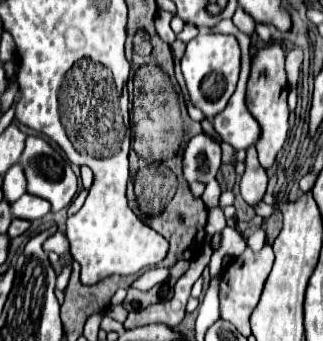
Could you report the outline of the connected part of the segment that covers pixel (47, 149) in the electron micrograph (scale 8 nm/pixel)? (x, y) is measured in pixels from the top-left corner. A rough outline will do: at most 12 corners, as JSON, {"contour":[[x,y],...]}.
{"contour":[[30,135],[20,165],[28,193],[52,211],[78,191],[72,165],[48,141]]}

